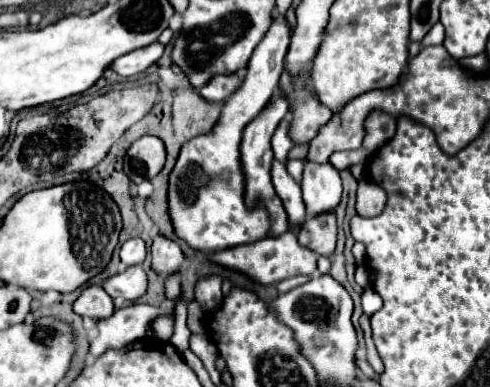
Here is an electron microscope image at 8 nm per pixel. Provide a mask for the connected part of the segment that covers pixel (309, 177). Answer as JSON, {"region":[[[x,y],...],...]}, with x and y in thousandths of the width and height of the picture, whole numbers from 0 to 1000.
{"region":[[[622,421],[618,468],[618,525],[627,530],[627,561],[647,561],[651,550],[684,545],[696,519],[696,457],[680,426]]]}

